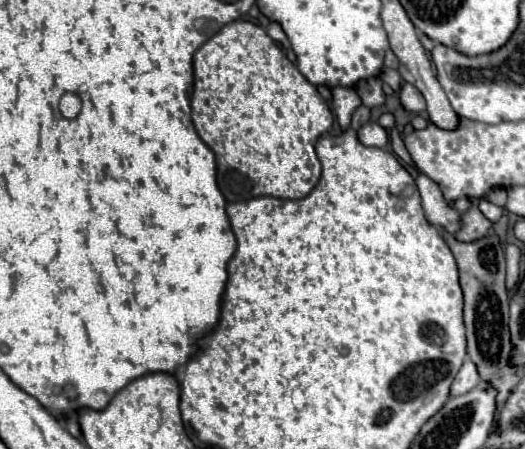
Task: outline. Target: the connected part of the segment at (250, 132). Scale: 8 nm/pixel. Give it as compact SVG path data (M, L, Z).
M238 20L238 22L230 22L226 24L216 36L212 36L204 46L200 46L194 54L194 94L192 94L192 122L196 126L198 136L206 142L206 146L214 152L216 156L216 164L218 164L218 188L222 190L224 198L228 202L240 202L240 200L252 200L256 196L274 196L274 198L284 198L284 200L300 200L306 198L312 188L318 184L320 180L320 160L316 156L316 142L318 138L330 130L334 116L328 108L328 104L320 98L320 94L316 92L316 86L312 86L294 64L290 64L282 52L272 44L272 40L268 38L268 34L264 32L264 28L260 28L258 24L246 22L246 20Z

